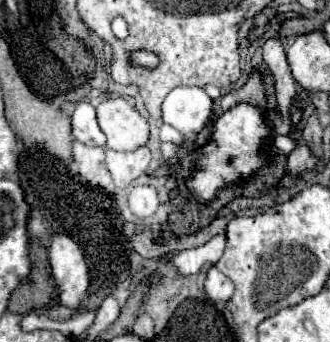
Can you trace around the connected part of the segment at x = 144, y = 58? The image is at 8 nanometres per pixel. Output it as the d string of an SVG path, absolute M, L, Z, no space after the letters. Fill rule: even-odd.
M133 52L131 56L131 64L137 64L137 66L145 66L145 68L155 68L157 66L157 58L155 54L151 52Z

